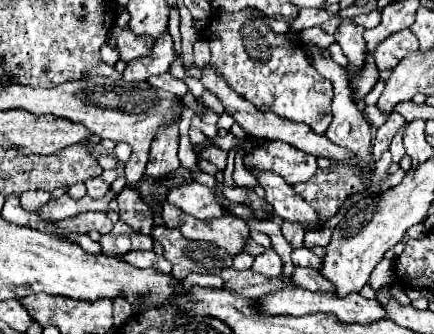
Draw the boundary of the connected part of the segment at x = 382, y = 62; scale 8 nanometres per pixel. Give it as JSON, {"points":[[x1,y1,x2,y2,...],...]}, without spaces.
{"points":[[410,29,390,35,388,41,382,41,374,53,378,71,394,69,394,65,400,63,412,51,418,51,418,41,416,41,414,33,410,33]]}

